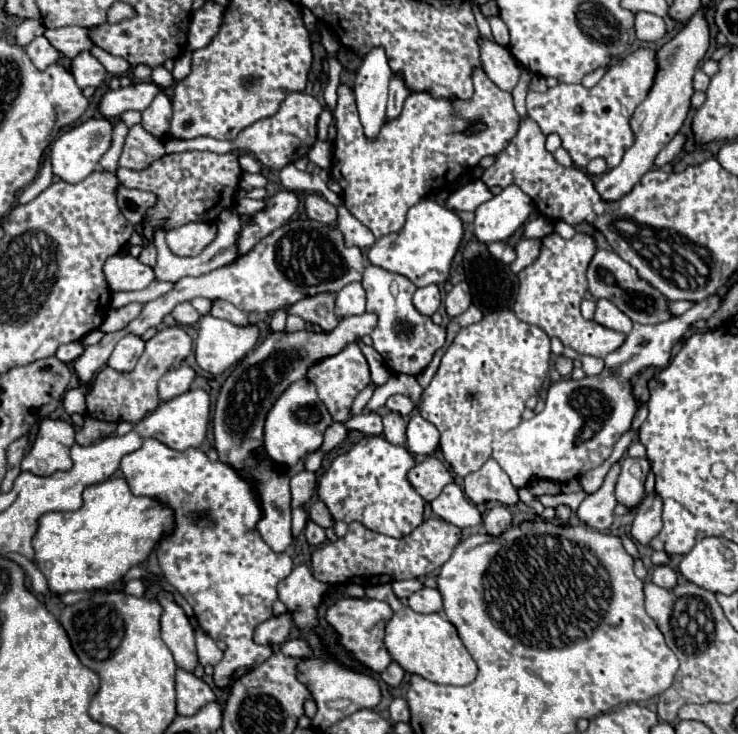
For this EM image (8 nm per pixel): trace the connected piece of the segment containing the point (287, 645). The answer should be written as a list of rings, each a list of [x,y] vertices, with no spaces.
[[[294,638],[294,640],[288,640],[288,642],[284,642],[282,646],[282,652],[286,654],[286,656],[292,656],[292,658],[302,658],[302,656],[306,656],[306,654],[310,654],[308,650],[308,644],[304,642],[304,640],[300,640],[300,638]]]

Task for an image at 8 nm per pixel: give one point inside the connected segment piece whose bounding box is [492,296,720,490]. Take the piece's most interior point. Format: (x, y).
(583, 419)

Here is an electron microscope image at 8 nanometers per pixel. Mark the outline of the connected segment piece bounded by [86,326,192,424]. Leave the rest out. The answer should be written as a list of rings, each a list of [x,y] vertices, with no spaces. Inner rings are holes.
[[[178,326],[162,328],[154,338],[146,342],[146,348],[132,372],[116,372],[112,368],[102,368],[94,380],[90,382],[90,390],[86,394],[88,416],[104,422],[140,422],[148,412],[152,412],[158,404],[158,380],[172,368],[180,366],[184,358],[192,352],[192,338]]]

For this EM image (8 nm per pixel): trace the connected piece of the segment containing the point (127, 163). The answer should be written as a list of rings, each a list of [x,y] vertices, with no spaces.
[[[136,124],[126,136],[120,166],[130,170],[144,170],[146,166],[150,166],[150,162],[162,158],[162,154],[166,154],[164,142],[160,142],[158,138],[148,134],[140,124]]]

